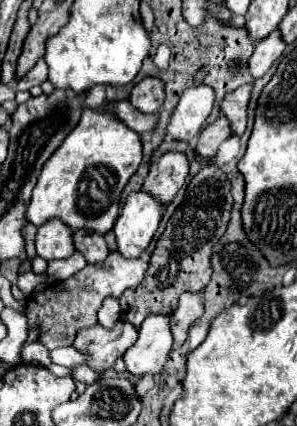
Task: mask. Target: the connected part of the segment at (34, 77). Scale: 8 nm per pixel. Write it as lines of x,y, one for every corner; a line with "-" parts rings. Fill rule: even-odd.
41,58
19,82
17,82
17,90
31,90
33,86
41,86
47,80
47,64

